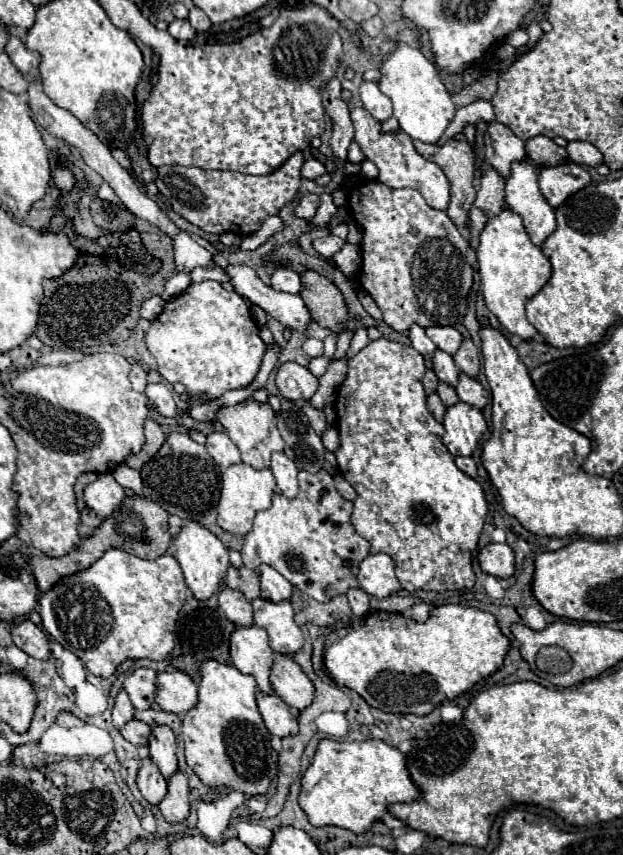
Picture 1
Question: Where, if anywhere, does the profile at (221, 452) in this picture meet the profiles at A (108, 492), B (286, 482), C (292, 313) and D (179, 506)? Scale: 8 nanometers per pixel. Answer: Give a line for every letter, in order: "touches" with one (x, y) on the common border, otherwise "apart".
A: apart
B: apart
C: apart
D: touches (212, 458)

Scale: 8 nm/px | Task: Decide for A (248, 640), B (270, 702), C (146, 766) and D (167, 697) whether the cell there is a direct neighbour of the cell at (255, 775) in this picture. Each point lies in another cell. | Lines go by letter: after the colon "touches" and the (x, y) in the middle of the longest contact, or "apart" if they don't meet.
A: touches (245, 674)
B: touches (261, 715)
C: apart
D: touches (196, 702)

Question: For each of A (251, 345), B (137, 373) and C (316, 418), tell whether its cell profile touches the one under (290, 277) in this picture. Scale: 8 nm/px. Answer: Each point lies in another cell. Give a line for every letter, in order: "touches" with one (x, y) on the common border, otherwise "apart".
A: apart
B: apart
C: apart

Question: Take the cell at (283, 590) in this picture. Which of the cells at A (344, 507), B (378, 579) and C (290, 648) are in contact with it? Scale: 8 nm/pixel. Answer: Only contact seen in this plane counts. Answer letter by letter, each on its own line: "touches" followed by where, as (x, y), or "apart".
A: touches (276, 571)
B: apart
C: touches (273, 601)

